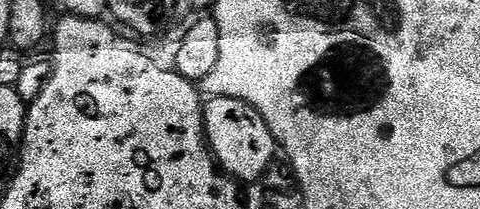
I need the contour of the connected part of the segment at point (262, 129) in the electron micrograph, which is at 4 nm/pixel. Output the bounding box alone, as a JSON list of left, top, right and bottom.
[204,96,279,182]

